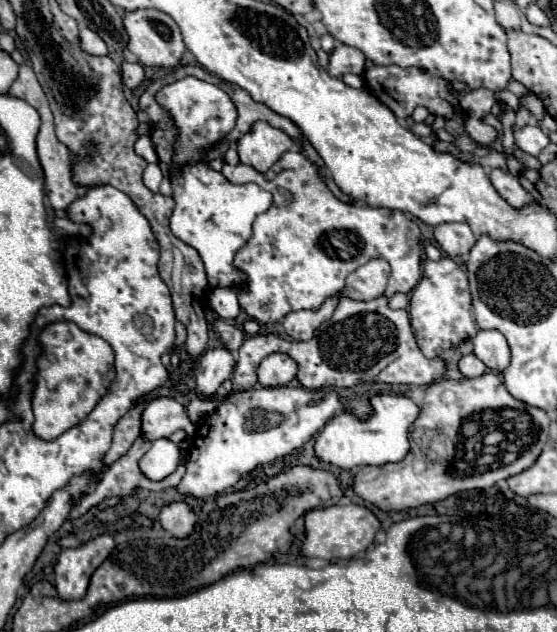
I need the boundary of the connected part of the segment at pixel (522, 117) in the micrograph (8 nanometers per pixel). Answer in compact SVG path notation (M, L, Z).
M522 105L519 106L519 109L516 114L516 120L513 124L513 129L518 130L525 125L532 124L532 116L530 112Z

